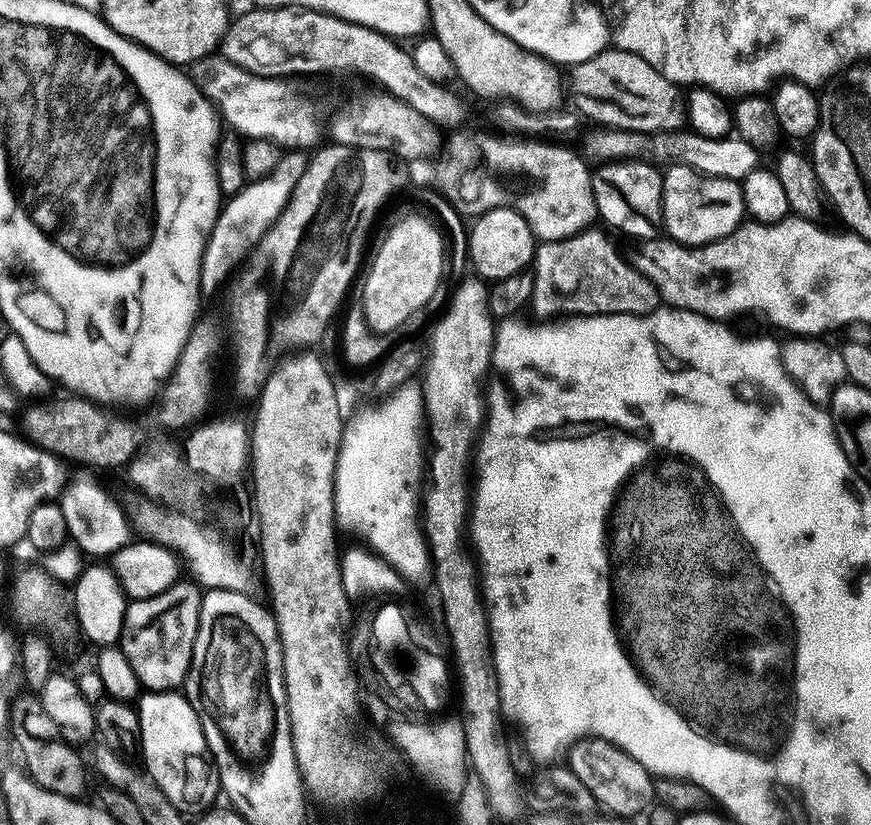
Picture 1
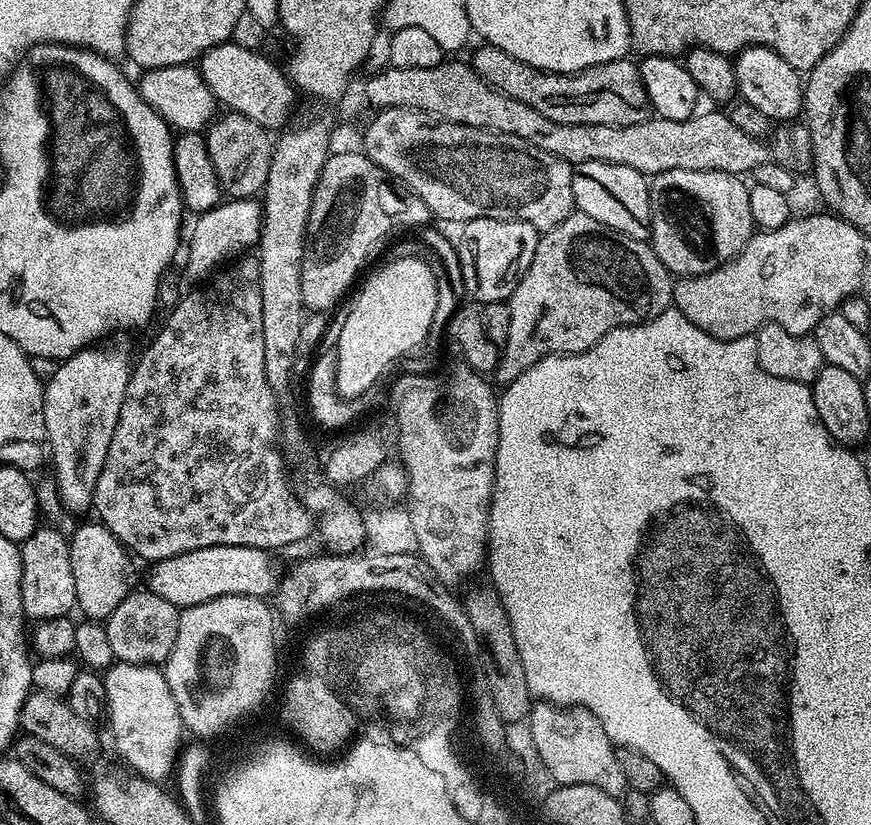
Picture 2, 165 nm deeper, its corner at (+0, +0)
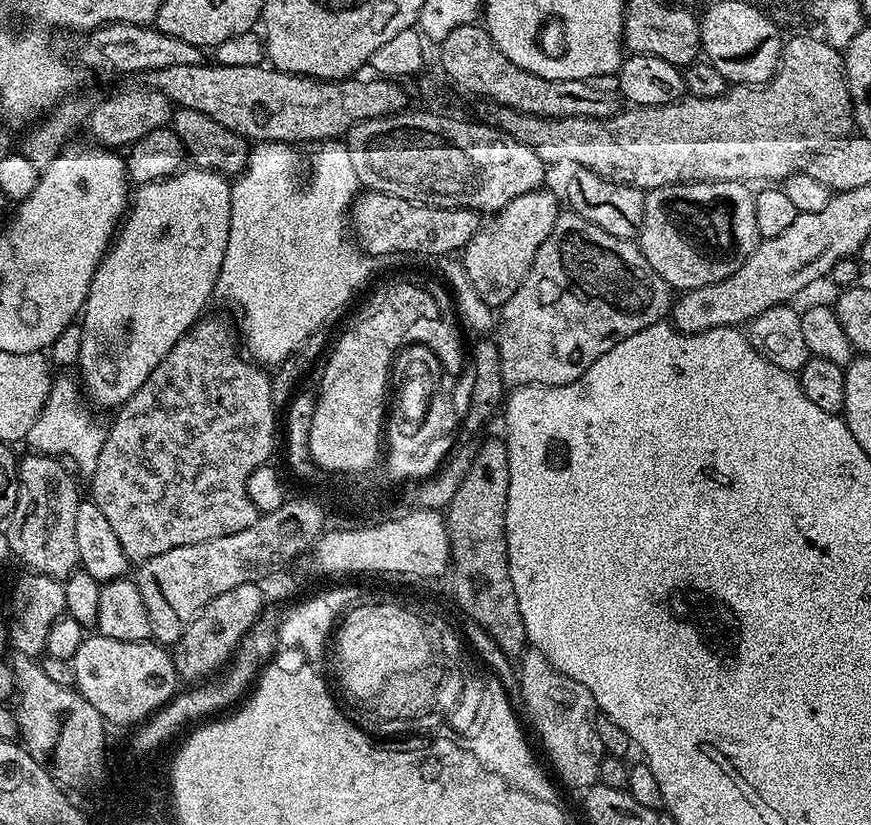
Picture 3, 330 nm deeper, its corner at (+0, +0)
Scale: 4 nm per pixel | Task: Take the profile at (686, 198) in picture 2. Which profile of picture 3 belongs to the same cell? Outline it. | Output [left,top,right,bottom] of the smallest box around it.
[638,180,761,290]

